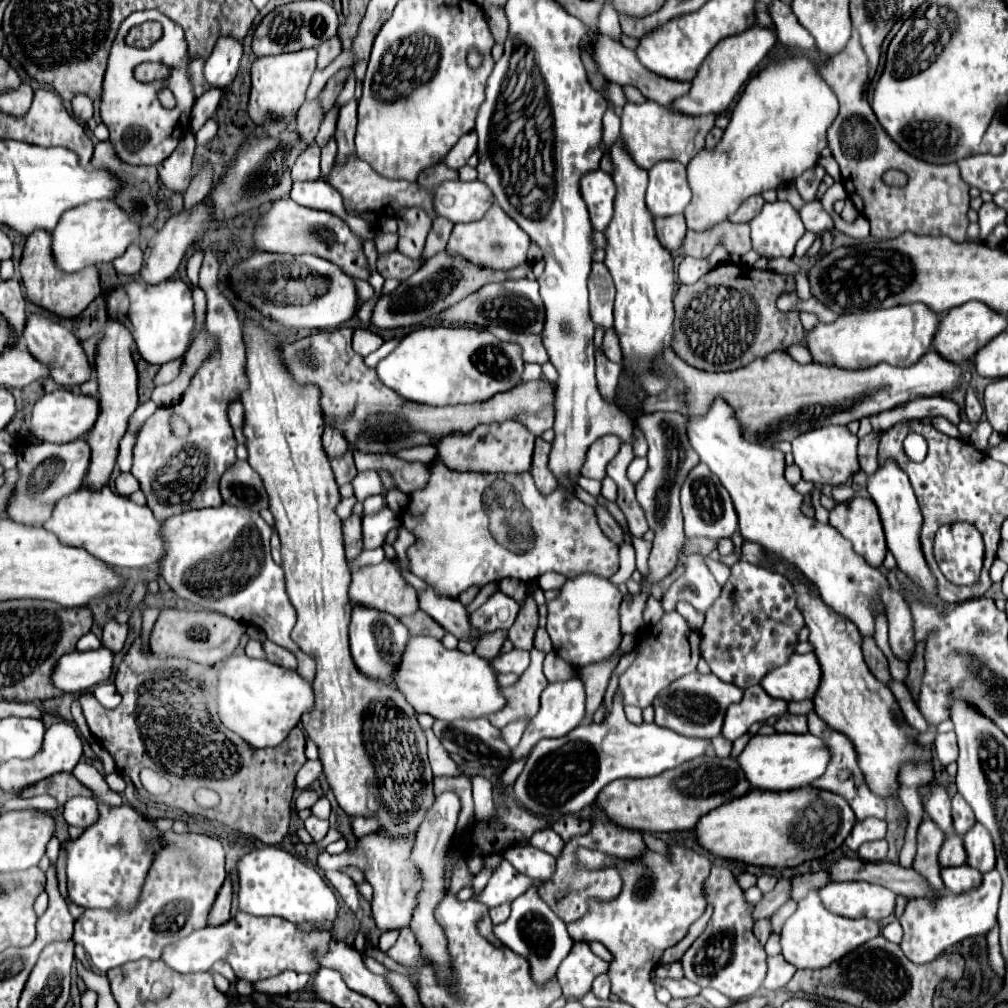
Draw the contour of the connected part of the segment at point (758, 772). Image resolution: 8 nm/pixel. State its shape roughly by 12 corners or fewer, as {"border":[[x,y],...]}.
{"border":[[813,734],[749,740],[737,762],[755,788],[797,790],[831,750]]}

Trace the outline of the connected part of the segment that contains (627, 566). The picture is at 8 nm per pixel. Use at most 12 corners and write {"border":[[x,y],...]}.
{"border":[[625,540],[619,544],[621,568],[609,578],[625,584],[635,570],[635,548]]}

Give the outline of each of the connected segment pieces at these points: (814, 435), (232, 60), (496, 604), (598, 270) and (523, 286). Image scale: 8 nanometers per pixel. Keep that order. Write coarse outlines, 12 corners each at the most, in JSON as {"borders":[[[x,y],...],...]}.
{"borders":[[[825,426],[793,442],[803,480],[843,484],[859,470],[857,436]],[[221,38],[205,60],[203,76],[225,88],[237,76],[241,44]],[[495,592],[469,624],[479,634],[509,630],[519,604]],[[605,264],[589,274],[589,306],[595,326],[613,328],[615,286]],[[537,280],[485,284],[437,320],[541,334]]]}

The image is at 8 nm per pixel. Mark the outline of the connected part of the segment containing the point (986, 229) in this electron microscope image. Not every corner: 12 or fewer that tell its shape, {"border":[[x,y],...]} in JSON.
{"border":[[985,202],[979,208],[979,240],[985,240],[1007,212]]}

